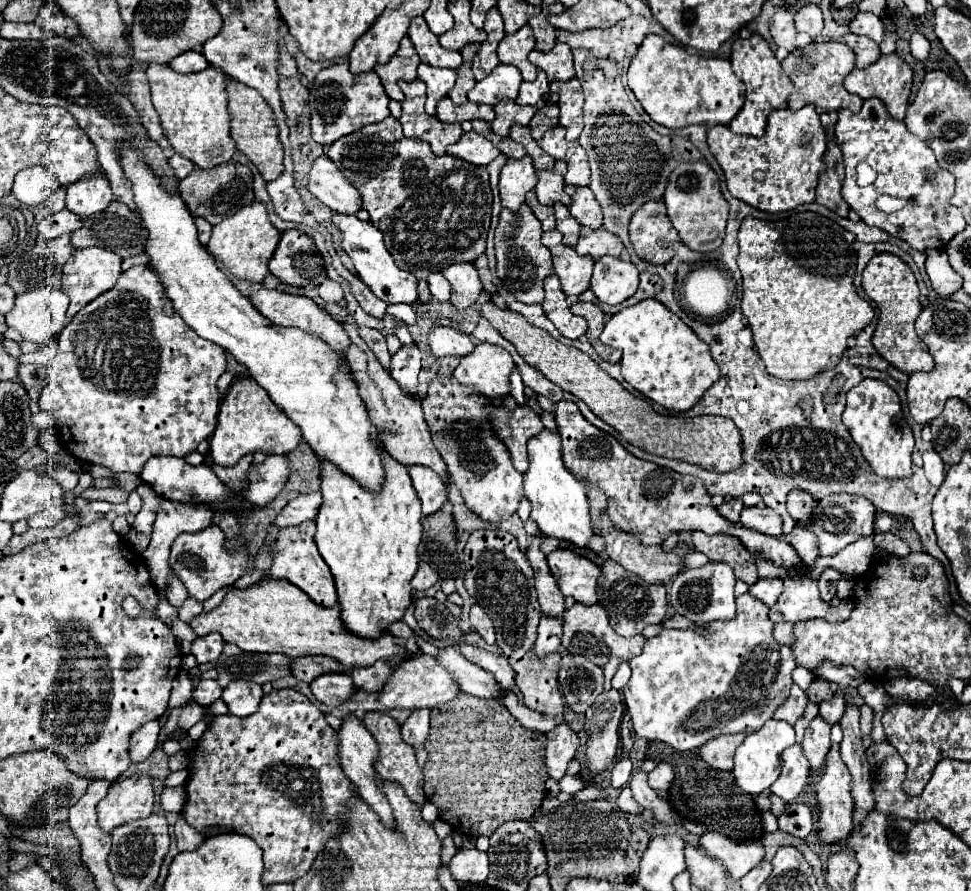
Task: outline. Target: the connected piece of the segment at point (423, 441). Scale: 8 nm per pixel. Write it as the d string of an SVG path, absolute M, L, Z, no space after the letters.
M348 317L348 321L342 323L342 325L346 327L346 331L348 331L350 339L352 339L352 345L346 351L348 363L352 367L352 375L354 375L354 379L360 385L360 395L366 401L370 419L380 429L380 437L386 443L386 449L390 451L390 455L396 461L400 461L400 463L420 463L420 465L426 465L426 467L430 467L430 469L434 469L438 473L438 477L444 481L444 485L450 485L446 463L442 461L442 457L438 455L438 451L432 445L430 431L428 431L428 425L426 425L424 415L422 415L420 399L418 397L410 399L400 389L400 385L390 377L390 373L378 363L378 359L374 357L374 353L358 337L356 323L354 323L352 317Z

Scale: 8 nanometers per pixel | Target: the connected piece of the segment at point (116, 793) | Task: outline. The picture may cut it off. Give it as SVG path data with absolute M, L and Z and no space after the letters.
M134 775L114 781L108 795L96 805L98 825L104 833L112 833L118 825L152 815L154 789L148 775Z

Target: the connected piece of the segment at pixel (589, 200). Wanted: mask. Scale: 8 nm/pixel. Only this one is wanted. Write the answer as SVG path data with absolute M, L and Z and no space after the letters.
M576 187L576 193L572 195L570 213L584 227L590 227L590 229L602 227L602 209L594 199L594 193L590 187Z

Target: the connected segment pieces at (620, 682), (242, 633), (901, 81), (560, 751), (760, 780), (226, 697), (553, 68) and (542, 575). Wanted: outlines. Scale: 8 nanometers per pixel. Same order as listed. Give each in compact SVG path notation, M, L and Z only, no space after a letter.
M622 663L622 665L618 667L614 679L612 679L612 687L620 691L620 689L628 683L628 679L630 679L630 667L628 667L628 663Z
M262 579L260 583L252 585L250 589L244 591L228 591L224 601L208 611L208 613L200 613L192 623L190 623L192 631L196 635L208 635L210 631L218 631L222 635L224 641L238 645L242 651L254 651L254 653L284 653L288 657L300 657L300 655L326 655L336 659L338 663L342 663L344 667L352 669L352 667L366 667L366 665L374 665L374 661L388 661L392 667L398 667L398 663L402 663L406 659L406 649L402 645L396 643L396 637L388 631L384 631L380 637L376 639L364 639L354 635L352 631L348 631L340 619L340 607L322 607L318 603L314 603L312 599L308 599L308 595L298 589L296 585L292 585L290 581L276 581L276 579Z
M896 53L892 55L880 55L880 59L876 63L872 63L870 67L866 69L852 69L852 73L844 79L844 87L850 91L850 93L856 93L860 95L862 99L868 99L868 97L878 97L888 113L902 121L904 115L906 115L906 107L908 107L908 97L910 97L910 91L912 91L912 69L906 61L902 61Z
M562 723L548 731L546 739L548 745L544 749L544 765L548 769L548 775L558 781L560 777L564 777L568 761L578 751L578 735L566 723Z
M770 719L760 727L760 731L748 733L734 755L734 777L740 789L750 795L758 795L768 789L780 775L780 753L790 745L794 745L794 729L786 721Z
M234 679L222 691L222 701L228 705L228 711L232 715L246 717L246 715L258 711L258 703L260 703L262 695L264 695L264 691L258 683L246 681L246 679Z
M556 43L552 51L542 53L534 49L528 59L542 71L546 71L550 81L568 81L574 77L574 59L566 43Z
M540 535L530 543L528 547L528 561L534 569L534 577L536 577L536 593L538 593L538 603L542 609L542 615L550 615L550 617L562 617L566 611L564 605L564 595L558 591L556 581L552 579L552 573L548 569L546 563L546 555L540 551Z

